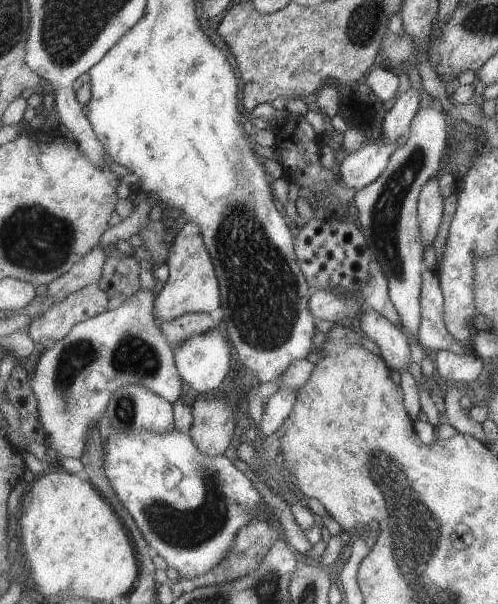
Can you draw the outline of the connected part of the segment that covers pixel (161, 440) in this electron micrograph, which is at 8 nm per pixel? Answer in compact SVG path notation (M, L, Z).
M174 429L172 432L157 433L152 431L124 431L123 433L112 433L105 443L105 469L108 473L111 485L114 487L116 494L131 512L139 529L143 532L146 540L154 548L154 553L158 554L170 567L178 570L179 577L193 579L198 575L203 575L208 571L212 571L214 567L218 567L229 555L231 549L237 547L238 535L241 534L242 528L246 528L249 522L260 517L274 519L271 509L267 507L260 496L260 492L254 488L254 480L250 480L242 470L236 468L236 464L224 455L212 456L204 451L195 443L193 434L190 432L182 432Z

